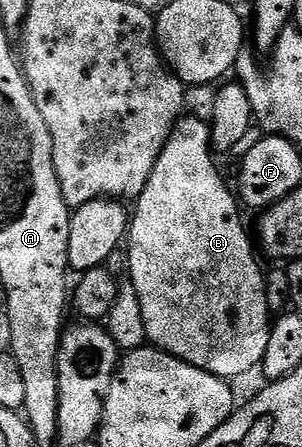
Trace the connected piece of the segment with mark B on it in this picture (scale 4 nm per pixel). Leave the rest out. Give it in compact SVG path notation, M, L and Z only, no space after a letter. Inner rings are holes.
M183 115L175 126L164 150L160 150L160 158L156 158L156 166L152 166L152 174L148 178L144 190L133 205L128 229L128 248L130 244L130 276L128 276L128 280L133 284L136 294L140 298L140 310L144 314L147 341L155 348L169 352L177 360L188 362L208 374L221 376L223 380L230 382L233 381L233 376L242 376L245 372L252 371L253 368L255 371L262 363L264 350L268 350L268 338L272 323L270 300L266 297L266 280L262 277L262 268L258 265L257 258L254 257L255 241L252 239L251 233L250 236L246 233L246 224L242 221L243 209L240 207L240 201L232 191L231 185L230 188L226 185L225 178L218 173L218 168L214 165L216 156L210 142L209 123L201 115L190 115Z

